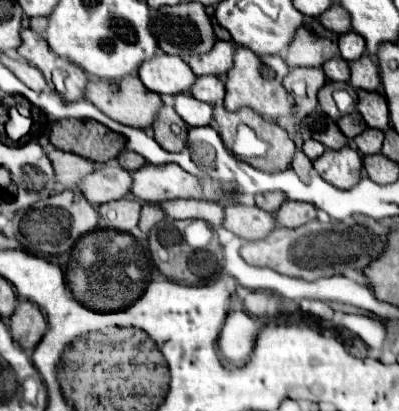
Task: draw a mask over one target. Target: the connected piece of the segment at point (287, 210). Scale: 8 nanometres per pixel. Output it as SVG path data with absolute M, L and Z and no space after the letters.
M285 202L279 212L275 214L277 222L285 228L297 228L297 226L303 226L311 220L317 218L317 208L313 208L313 204L305 204L305 202Z

